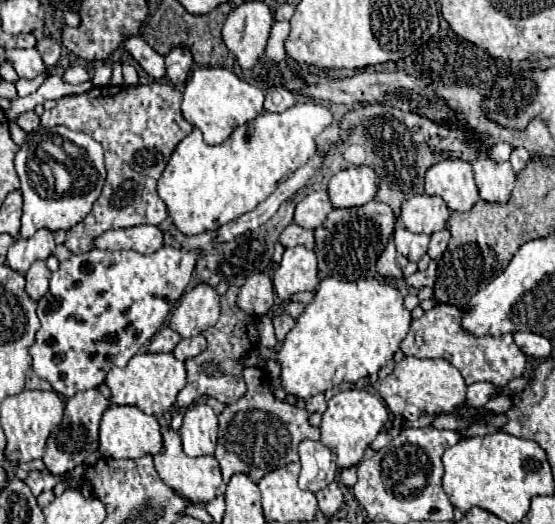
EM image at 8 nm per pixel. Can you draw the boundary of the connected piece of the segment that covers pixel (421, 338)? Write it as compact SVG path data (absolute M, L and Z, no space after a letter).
M435 304L435 308L425 312L423 318L411 322L411 330L401 342L401 352L415 358L443 358L463 374L467 384L487 380L495 386L505 386L509 380L521 376L525 370L525 354L521 354L513 342L513 336L505 334L501 338L473 338L461 330L461 314L463 310L457 306Z

